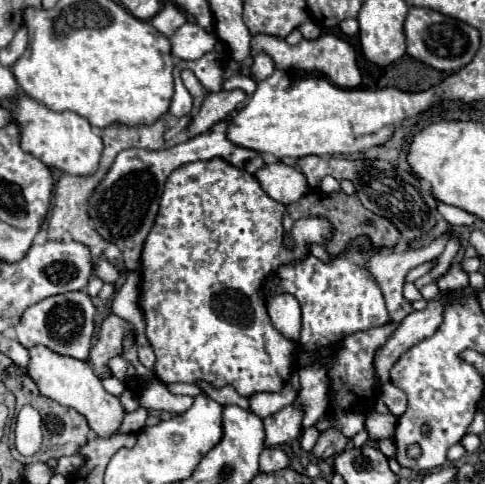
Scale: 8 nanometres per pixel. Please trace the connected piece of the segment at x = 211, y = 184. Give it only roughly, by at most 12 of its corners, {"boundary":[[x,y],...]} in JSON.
{"boundary":[[225,160],[177,168],[141,254],[163,384],[279,392],[265,282],[285,206]]}

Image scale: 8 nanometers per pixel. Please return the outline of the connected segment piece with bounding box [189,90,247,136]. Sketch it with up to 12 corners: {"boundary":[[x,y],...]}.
{"boundary":[[219,90],[193,114],[189,134],[207,132],[247,100],[243,90]]}

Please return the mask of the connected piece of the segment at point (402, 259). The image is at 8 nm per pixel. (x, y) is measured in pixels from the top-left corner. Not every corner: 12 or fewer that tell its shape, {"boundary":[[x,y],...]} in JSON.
{"boundary":[[451,232],[407,252],[375,252],[367,270],[391,321],[413,312],[401,296],[407,272],[443,252]]}

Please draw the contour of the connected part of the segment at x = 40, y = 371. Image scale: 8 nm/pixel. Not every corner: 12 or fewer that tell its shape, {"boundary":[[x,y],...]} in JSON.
{"boundary":[[47,346],[29,348],[39,392],[81,412],[97,436],[125,416],[93,368]]}

